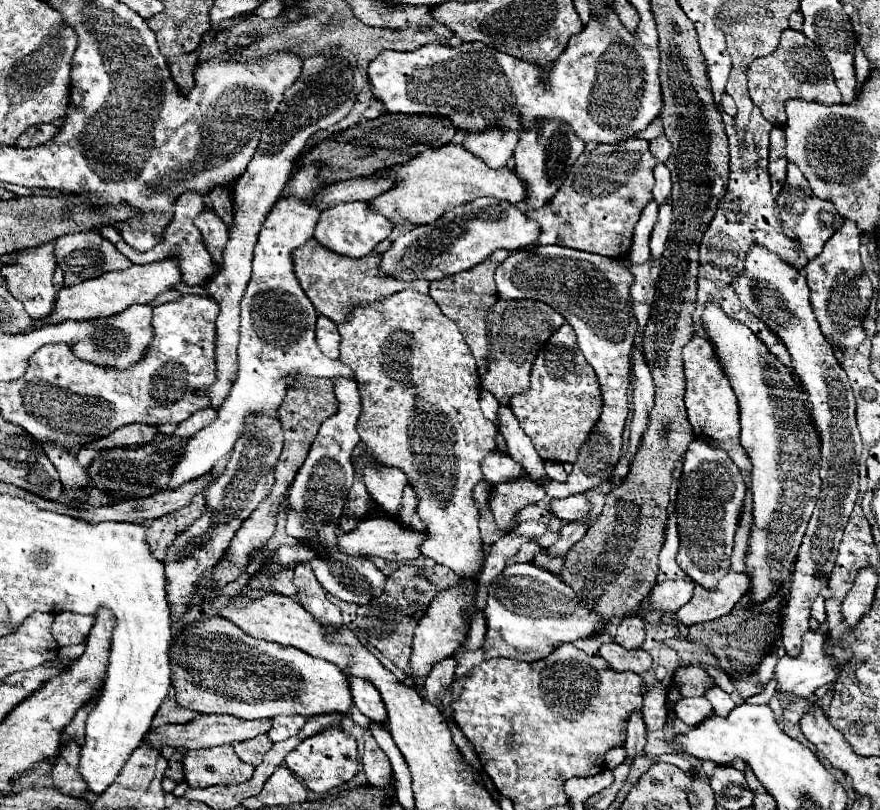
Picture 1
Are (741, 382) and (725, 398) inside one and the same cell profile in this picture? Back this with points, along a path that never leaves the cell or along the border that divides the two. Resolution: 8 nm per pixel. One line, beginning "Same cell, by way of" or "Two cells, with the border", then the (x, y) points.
Two cells, with the border (708, 338), (713, 344), (716, 356), (723, 366), (728, 382), (737, 396), (740, 411), (740, 444), (751, 460), (752, 469), (750, 472)

